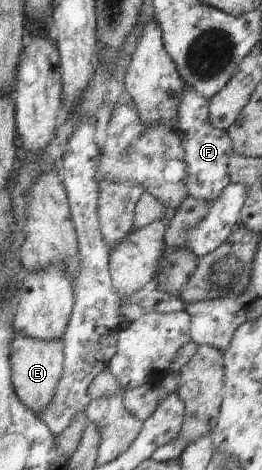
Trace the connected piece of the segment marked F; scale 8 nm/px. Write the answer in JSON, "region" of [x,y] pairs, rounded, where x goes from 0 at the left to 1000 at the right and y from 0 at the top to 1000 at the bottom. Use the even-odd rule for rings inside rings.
{"region":[[[706,187],[687,217],[687,260],[672,268],[706,313],[710,343],[725,362],[718,406],[733,419],[824,432],[855,413],[859,400],[885,387],[870,349],[878,328],[893,323],[893,302],[870,279],[832,274],[802,253],[802,221],[737,187]]]}

